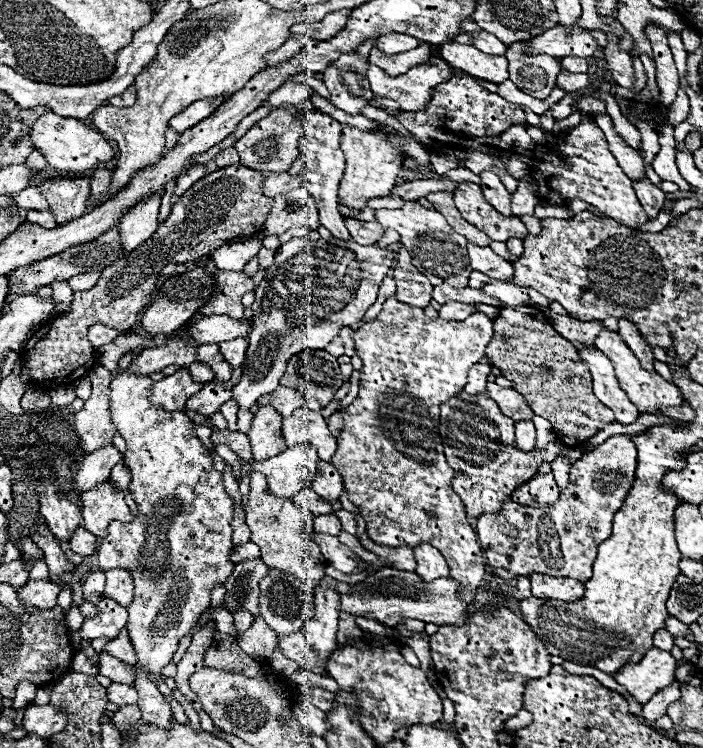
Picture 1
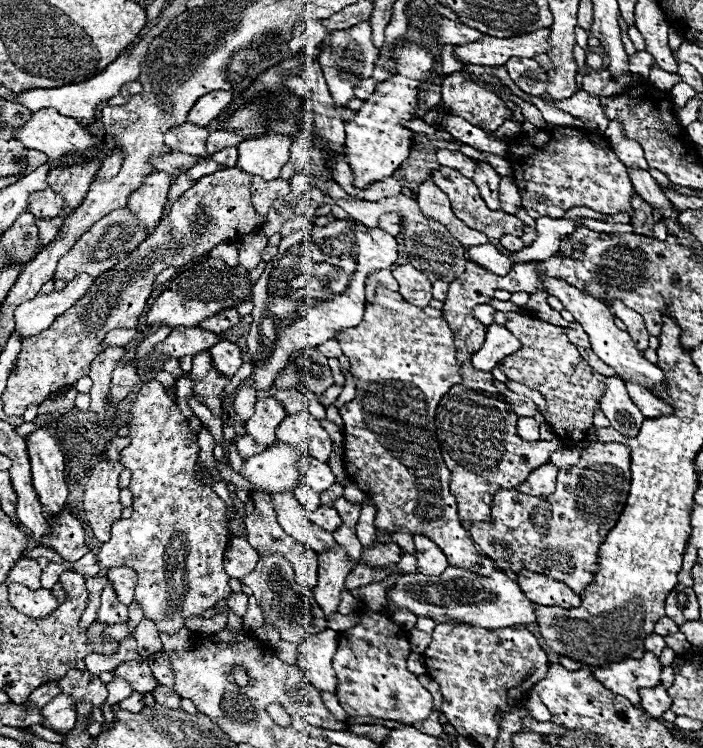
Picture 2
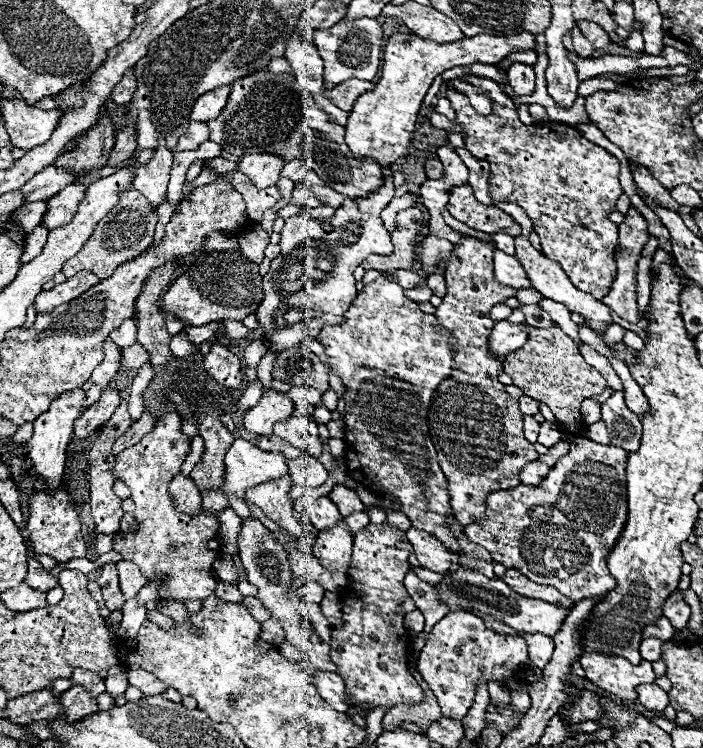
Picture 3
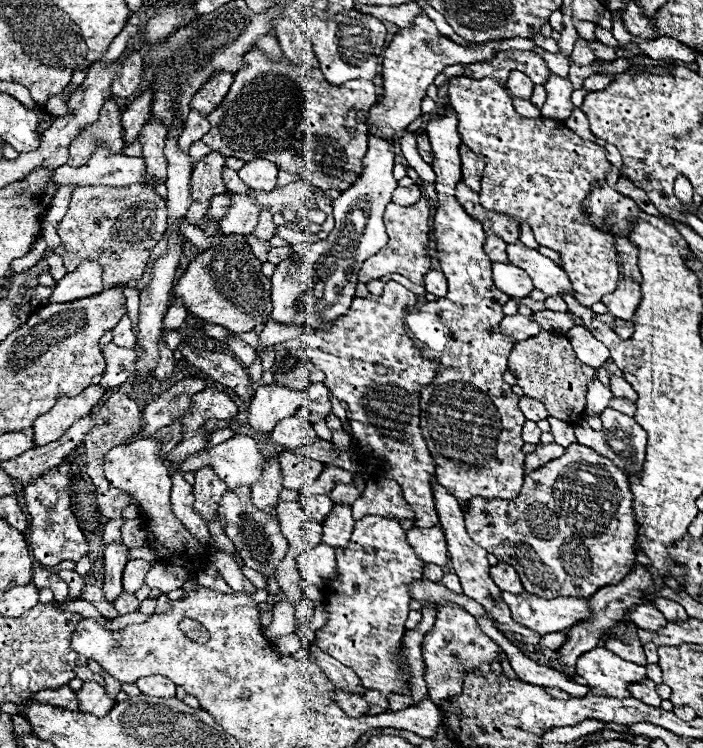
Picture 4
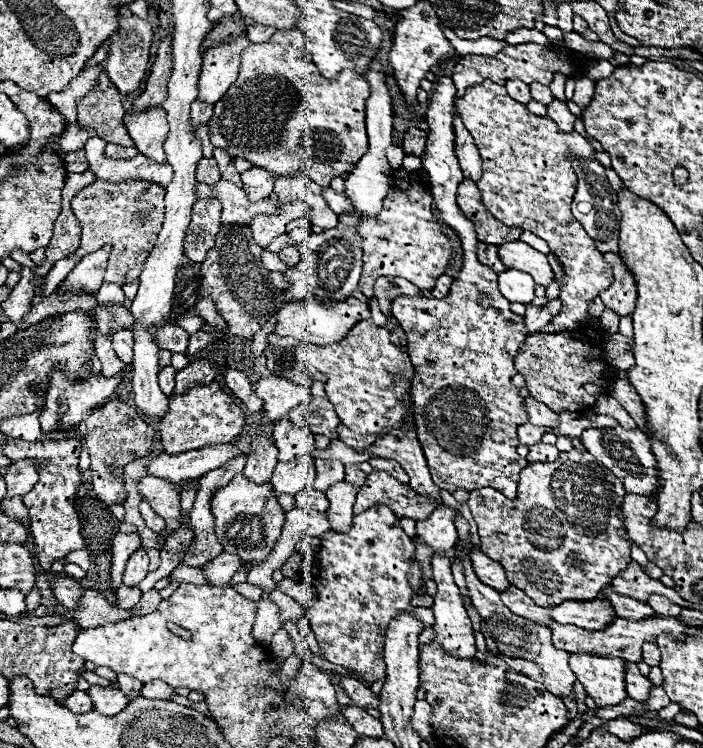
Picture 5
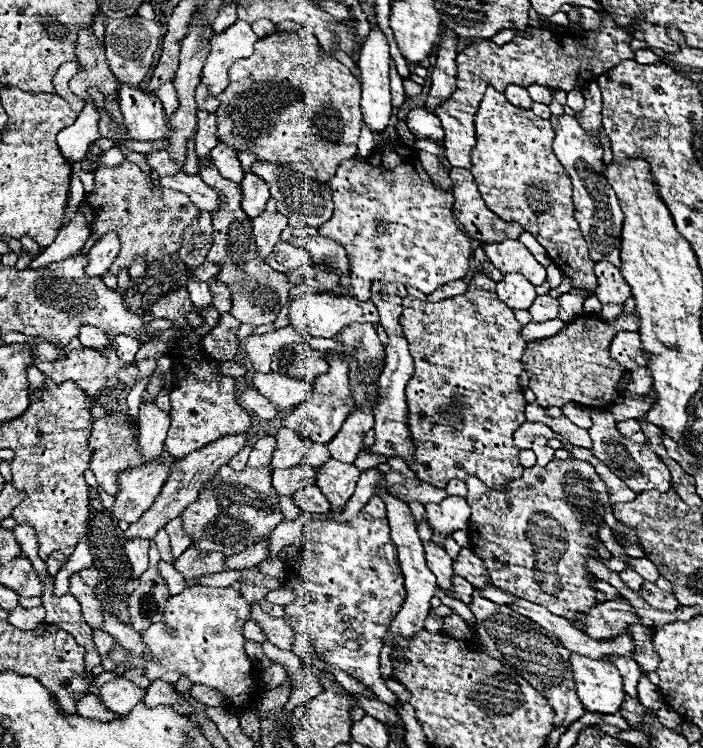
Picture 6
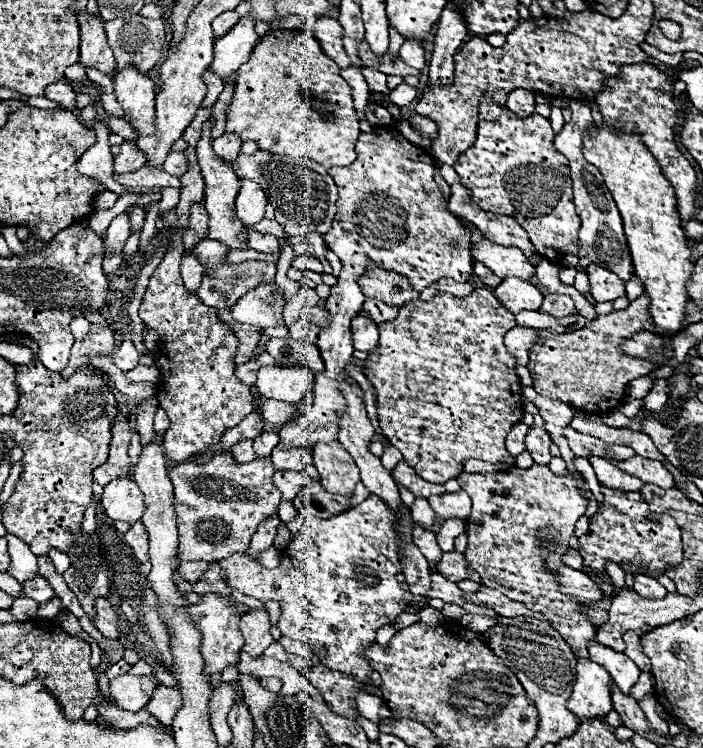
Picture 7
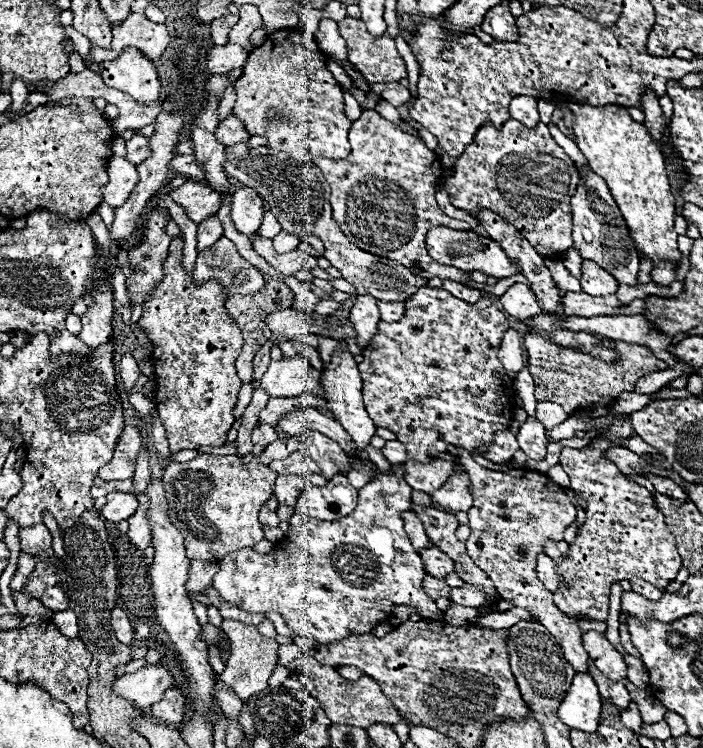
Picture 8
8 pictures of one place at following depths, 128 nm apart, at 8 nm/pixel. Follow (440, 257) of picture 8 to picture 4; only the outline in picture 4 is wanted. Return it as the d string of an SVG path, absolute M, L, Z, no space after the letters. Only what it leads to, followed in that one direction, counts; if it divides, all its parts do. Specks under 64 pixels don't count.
M520 240L508 244L506 252L508 252L508 260L518 268L524 268L534 280L534 288L542 290L546 296L564 296L564 294L574 296L572 282L568 280L566 272L550 258L542 256L534 248L524 246Z

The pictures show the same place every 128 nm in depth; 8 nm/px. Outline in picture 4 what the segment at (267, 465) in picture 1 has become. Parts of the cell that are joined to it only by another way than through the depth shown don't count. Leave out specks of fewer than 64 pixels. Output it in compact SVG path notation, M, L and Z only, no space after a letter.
M236 434L234 438L218 444L216 448L200 450L200 452L196 452L194 456L186 458L186 460L180 464L180 472L182 472L182 474L184 474L184 472L196 472L198 468L212 466L212 468L218 472L220 480L226 482L228 490L236 490L236 488L240 488L240 486L250 488L250 486L262 476L262 468L266 466L266 462L268 462L268 456L262 456L262 454L258 452L258 446L256 446L254 438Z

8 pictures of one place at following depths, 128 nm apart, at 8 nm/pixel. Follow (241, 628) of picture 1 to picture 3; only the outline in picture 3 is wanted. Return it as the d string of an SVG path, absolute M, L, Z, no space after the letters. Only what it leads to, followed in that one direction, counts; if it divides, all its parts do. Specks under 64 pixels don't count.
M218 580L216 596L218 596L218 598L222 598L224 602L242 602L242 594L238 592L238 588L236 588L236 586L232 586L232 584L220 582L220 580Z

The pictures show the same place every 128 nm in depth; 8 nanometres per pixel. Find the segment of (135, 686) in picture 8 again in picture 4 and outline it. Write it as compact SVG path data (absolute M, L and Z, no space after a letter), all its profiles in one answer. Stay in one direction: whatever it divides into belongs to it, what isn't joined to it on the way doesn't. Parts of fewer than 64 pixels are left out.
M84 682L82 688L76 692L78 696L78 710L80 712L90 712L94 716L106 716L108 708L116 704L116 700L110 700L106 696L106 690L98 682Z

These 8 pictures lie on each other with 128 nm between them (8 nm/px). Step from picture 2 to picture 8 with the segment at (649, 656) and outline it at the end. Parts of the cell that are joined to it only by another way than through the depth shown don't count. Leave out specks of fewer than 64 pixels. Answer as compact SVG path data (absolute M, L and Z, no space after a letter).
M588 672L576 674L570 690L560 702L558 708L560 720L574 730L594 732L598 728L600 710L602 710L602 702L596 682Z

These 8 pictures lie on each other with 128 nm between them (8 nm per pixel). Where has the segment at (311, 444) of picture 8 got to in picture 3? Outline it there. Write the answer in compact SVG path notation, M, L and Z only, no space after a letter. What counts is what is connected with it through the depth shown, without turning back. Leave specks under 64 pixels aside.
M344 520L320 532L314 544L314 554L328 572L348 574L348 562L352 560L350 558L352 556L352 534L348 526L344 524Z

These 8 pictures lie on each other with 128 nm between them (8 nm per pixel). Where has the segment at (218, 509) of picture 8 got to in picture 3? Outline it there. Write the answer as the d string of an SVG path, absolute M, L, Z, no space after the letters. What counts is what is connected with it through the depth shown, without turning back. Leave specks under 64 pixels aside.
M248 516L242 520L242 530L238 536L238 550L240 550L240 560L246 570L246 580L254 586L258 586L256 598L264 604L266 610L270 610L272 618L276 618L284 632L286 640L294 644L298 650L306 652L312 660L312 664L320 670L330 670L336 672L336 666L330 662L330 624L326 616L320 610L320 604L304 602L298 598L296 590L292 590L292 580L294 574L288 566L288 554L286 550L270 536L270 530L260 524L260 520Z

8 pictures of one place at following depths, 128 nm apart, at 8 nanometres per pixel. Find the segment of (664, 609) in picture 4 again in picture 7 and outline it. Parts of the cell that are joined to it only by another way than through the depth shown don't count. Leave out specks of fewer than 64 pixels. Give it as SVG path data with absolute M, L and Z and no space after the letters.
M636 574L634 576L634 586L632 586L640 596L650 598L650 600L658 600L664 598L668 594L668 590L656 582L656 578L652 576L644 576L644 574Z

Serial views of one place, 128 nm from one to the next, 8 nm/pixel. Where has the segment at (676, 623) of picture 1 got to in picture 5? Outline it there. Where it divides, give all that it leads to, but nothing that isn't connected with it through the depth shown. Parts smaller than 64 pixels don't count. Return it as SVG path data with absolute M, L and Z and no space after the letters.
M606 588L602 592L610 602L612 606L616 608L616 614L620 618L628 618L628 620L646 620L646 618L652 618L652 608L648 608L648 604L642 604L638 600L632 600L628 596L620 596L616 592L612 592L610 588Z

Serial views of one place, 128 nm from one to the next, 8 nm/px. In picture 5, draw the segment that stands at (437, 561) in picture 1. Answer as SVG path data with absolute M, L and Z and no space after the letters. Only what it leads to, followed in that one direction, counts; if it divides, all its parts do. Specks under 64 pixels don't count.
M436 508L436 512L432 512L432 516L428 516L426 520L420 520L416 524L416 540L420 540L422 544L430 546L436 554L444 554L448 550L454 548L458 534L454 528L454 516L456 510L454 508Z

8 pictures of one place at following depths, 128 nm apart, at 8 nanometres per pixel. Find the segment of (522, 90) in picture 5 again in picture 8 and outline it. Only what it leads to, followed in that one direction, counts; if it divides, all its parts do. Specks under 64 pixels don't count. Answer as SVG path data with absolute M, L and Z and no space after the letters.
M514 96L510 102L510 116L514 120L520 120L528 128L534 128L540 122L536 98L534 96Z

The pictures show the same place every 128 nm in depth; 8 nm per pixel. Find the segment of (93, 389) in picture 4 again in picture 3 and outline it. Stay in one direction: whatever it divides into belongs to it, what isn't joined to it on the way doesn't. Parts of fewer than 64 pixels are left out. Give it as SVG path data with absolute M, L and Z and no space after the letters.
M82 388L60 394L50 404L50 408L34 420L34 434L32 434L30 442L26 444L26 448L28 448L28 456L32 460L34 470L38 472L42 482L48 486L50 494L54 494L62 484L62 474L64 474L64 464L66 464L66 446L68 446L70 436L72 436L72 424L80 416L80 412L84 410L82 400L84 400L84 390Z

